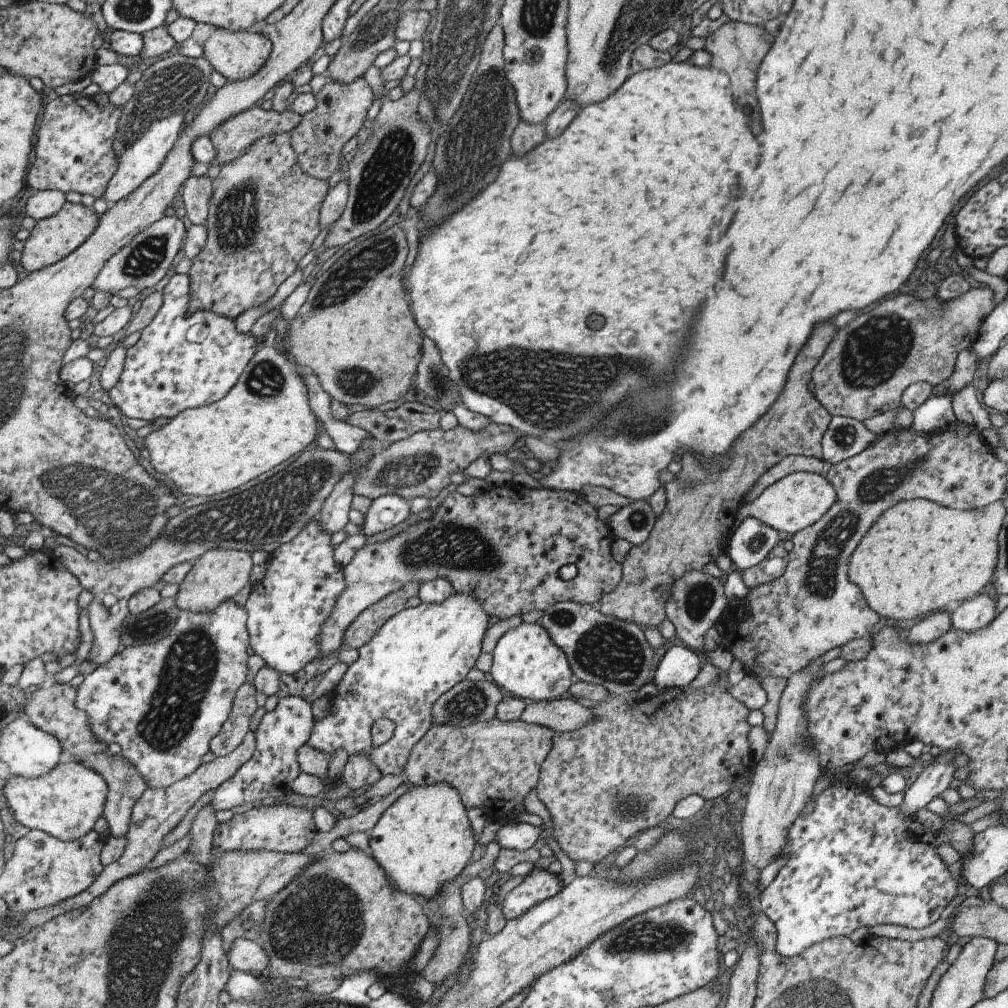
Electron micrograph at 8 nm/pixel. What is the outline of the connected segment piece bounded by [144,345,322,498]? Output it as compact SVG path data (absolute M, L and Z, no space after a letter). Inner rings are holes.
M260 345L259 350L252 356L246 369L242 372L240 379L236 382L232 390L226 394L225 398L207 406L187 409L180 412L180 414L172 418L168 424L164 424L162 427L155 428L154 432L150 432L150 434L144 438L144 446L146 446L146 450L150 452L150 462L152 466L154 466L160 474L168 476L168 478L172 480L172 484L175 484L176 488L180 490L180 493L182 492L182 494L186 494L186 496L204 496L204 498L210 498L210 496L218 496L218 494L222 494L223 492L230 492L230 490L234 490L250 482L250 480L258 478L261 474L272 470L282 462L290 460L290 458L294 458L294 456L297 457L307 449L308 446L317 442L318 435L322 429L321 426L320 420L316 418L316 414L314 414L314 410L312 410L312 406L310 406L308 388L306 388L306 382L302 380L302 373L299 371L299 368L292 364L285 355L277 351L274 347L269 348Z

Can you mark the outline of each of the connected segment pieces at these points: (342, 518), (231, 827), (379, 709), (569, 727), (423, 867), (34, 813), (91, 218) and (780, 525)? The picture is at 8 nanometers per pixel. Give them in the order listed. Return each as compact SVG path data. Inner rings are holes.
M348 472L340 478L340 482L336 482L334 490L329 498L326 498L323 508L320 510L320 528L322 532L326 532L328 536L344 529L349 522L349 512L353 500L352 484L354 484L356 476L354 472Z
M270 804L270 806L256 806L246 809L241 814L236 814L228 822L217 824L212 838L212 855L220 858L222 852L230 850L268 850L287 854L298 853L304 850L314 834L319 833L313 818L313 814L304 806L292 806L292 804Z
M454 593L440 604L422 602L416 608L406 608L398 612L378 630L378 634L374 634L374 638L370 638L370 642L360 648L358 660L348 666L346 675L332 691L330 710L326 718L314 720L314 728L306 744L330 756L338 749L345 750L348 758L352 754L368 754L370 762L378 768L381 777L404 774L410 752L432 725L434 702L444 692L463 682L468 672L475 667L482 652L482 640L489 629L490 618L472 594ZM381 718L394 723L394 732L386 744L374 748L371 729L376 720Z
M570 698L530 701L520 714L520 720L546 726L548 730L574 732L594 722L594 712Z
M450 784L414 785L380 816L368 837L372 856L386 874L386 880L390 882L392 890L415 896L426 903L432 898L438 898L444 886L448 882L454 882L462 874L464 868L471 862L474 845L477 842L460 792L454 790Z
M65 758L50 774L38 778L11 776L6 780L3 795L16 822L32 830L42 831L64 842L78 841L104 816L108 784L88 766Z
M66 202L58 214L38 221L38 224L30 230L30 238L26 240L22 250L20 267L27 273L40 271L58 263L78 249L98 227L100 216L94 210L84 204L72 204Z
M796 472L768 486L755 502L742 505L737 517L739 520L754 517L780 534L796 535L824 518L836 500L836 490L828 479L816 473Z

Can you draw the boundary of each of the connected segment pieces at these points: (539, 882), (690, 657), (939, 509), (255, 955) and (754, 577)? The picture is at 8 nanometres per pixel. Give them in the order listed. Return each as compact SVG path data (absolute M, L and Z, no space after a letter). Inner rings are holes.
M535 868L526 875L526 879L500 902L507 921L520 918L540 902L554 898L558 892L564 890L559 876L548 870Z
M676 642L665 646L659 653L654 684L658 690L687 688L698 676L703 666L701 655L690 647Z
M927 499L900 502L870 526L849 560L848 578L862 590L870 608L882 618L900 622L944 611L974 598L993 581L999 554L999 534L1005 516L1004 500L980 510L952 509Z
M236 938L236 940L232 940L231 949L228 950L227 947L225 949L229 967L240 970L240 972L265 976L268 967L268 954L260 942Z
M784 538L770 550L770 554L756 566L748 568L740 572L744 583L748 589L756 588L756 586L762 586L762 584L770 584L772 580L780 578L786 571L789 564L789 554L784 549Z

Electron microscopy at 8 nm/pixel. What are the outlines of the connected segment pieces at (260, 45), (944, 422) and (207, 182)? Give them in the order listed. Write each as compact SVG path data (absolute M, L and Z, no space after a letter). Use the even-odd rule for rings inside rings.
M216 28L202 45L202 48L204 58L210 62L212 68L216 69L226 80L237 82L238 80L252 78L262 68L262 64L266 64L270 52L272 52L272 42L255 29L233 32Z
M956 393L931 395L924 404L918 406L913 412L912 430L921 434L931 434L945 430L952 422L955 422L957 418L952 406L955 395Z
M211 173L204 176L192 176L186 180L182 188L182 202L186 216L192 225L205 225L208 218L208 206L212 196Z

